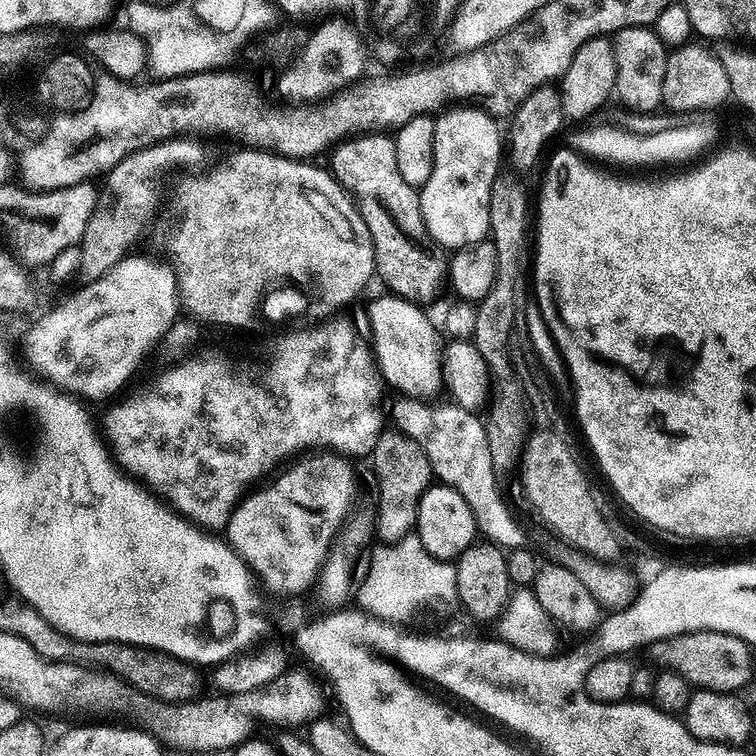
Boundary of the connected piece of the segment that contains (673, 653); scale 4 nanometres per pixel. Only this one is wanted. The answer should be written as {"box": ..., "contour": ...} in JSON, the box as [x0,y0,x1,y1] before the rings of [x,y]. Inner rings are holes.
{"box":[650,632,752,694],"contour":[[[687,632],[681,636],[672,636],[668,640],[655,640],[650,645],[650,651],[652,651],[653,658],[661,664],[659,665],[661,669],[677,672],[690,685],[700,690],[732,694],[740,690],[736,688],[740,688],[752,680],[752,660],[748,654],[750,652],[749,645],[725,632]]]}

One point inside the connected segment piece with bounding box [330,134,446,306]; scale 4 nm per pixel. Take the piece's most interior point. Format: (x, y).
(408, 262)

